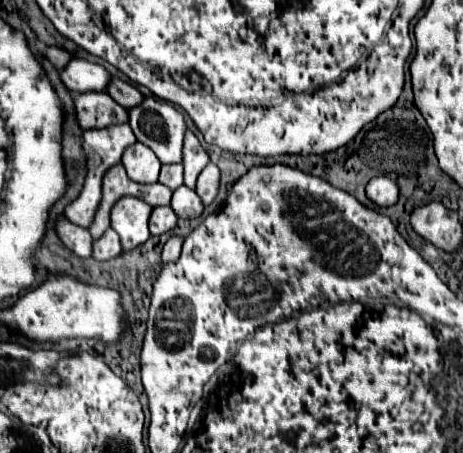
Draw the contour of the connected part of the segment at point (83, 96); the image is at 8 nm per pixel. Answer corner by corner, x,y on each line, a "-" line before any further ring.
105,91
75,93
73,103
77,123
83,131
127,123
127,109
119,107
119,103
115,103

